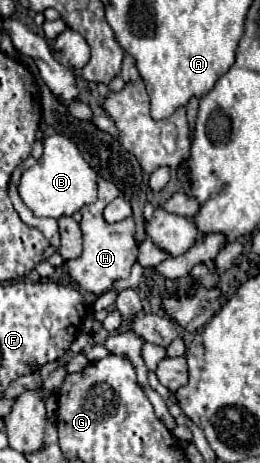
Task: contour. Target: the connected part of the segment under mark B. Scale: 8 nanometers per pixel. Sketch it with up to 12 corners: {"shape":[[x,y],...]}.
{"shape":[[67,134],[45,138],[19,194],[35,216],[97,200],[97,172]]}

